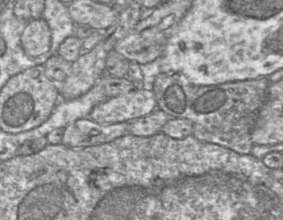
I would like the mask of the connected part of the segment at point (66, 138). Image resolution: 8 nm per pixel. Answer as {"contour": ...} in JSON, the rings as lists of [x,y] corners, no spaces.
{"contour":[[[81,118],[64,128],[61,144],[70,148],[86,148],[108,143],[129,133],[129,122],[100,124]]]}

